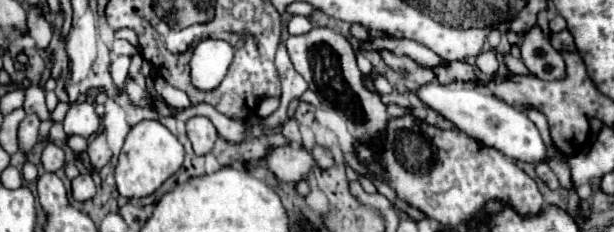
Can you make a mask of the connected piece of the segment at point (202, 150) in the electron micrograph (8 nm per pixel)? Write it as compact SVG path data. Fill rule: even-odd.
M206 116L190 118L186 122L186 130L188 130L188 138L190 138L196 154L208 154L216 142L216 138L218 138L214 124Z

